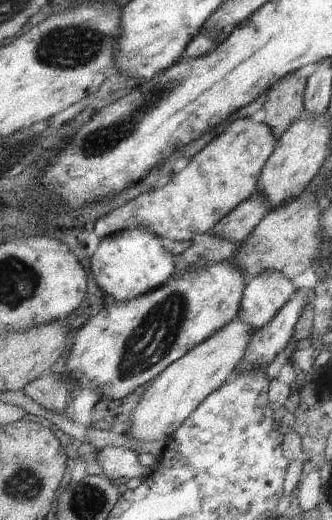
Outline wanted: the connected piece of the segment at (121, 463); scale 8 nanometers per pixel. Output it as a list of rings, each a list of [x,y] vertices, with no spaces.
[[[107,446],[105,449],[98,450],[96,459],[98,465],[103,469],[103,474],[113,481],[121,477],[145,479],[155,474],[155,466],[141,465],[137,459],[137,452],[125,446]]]

